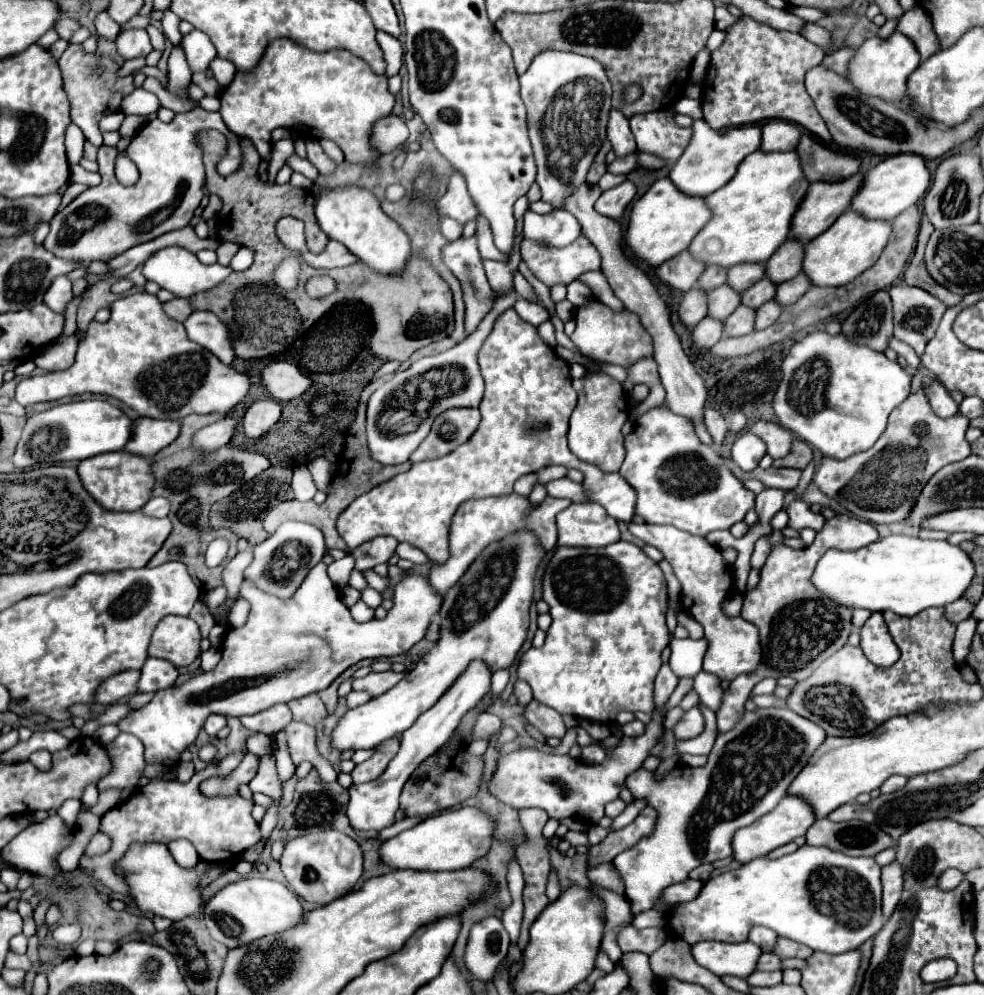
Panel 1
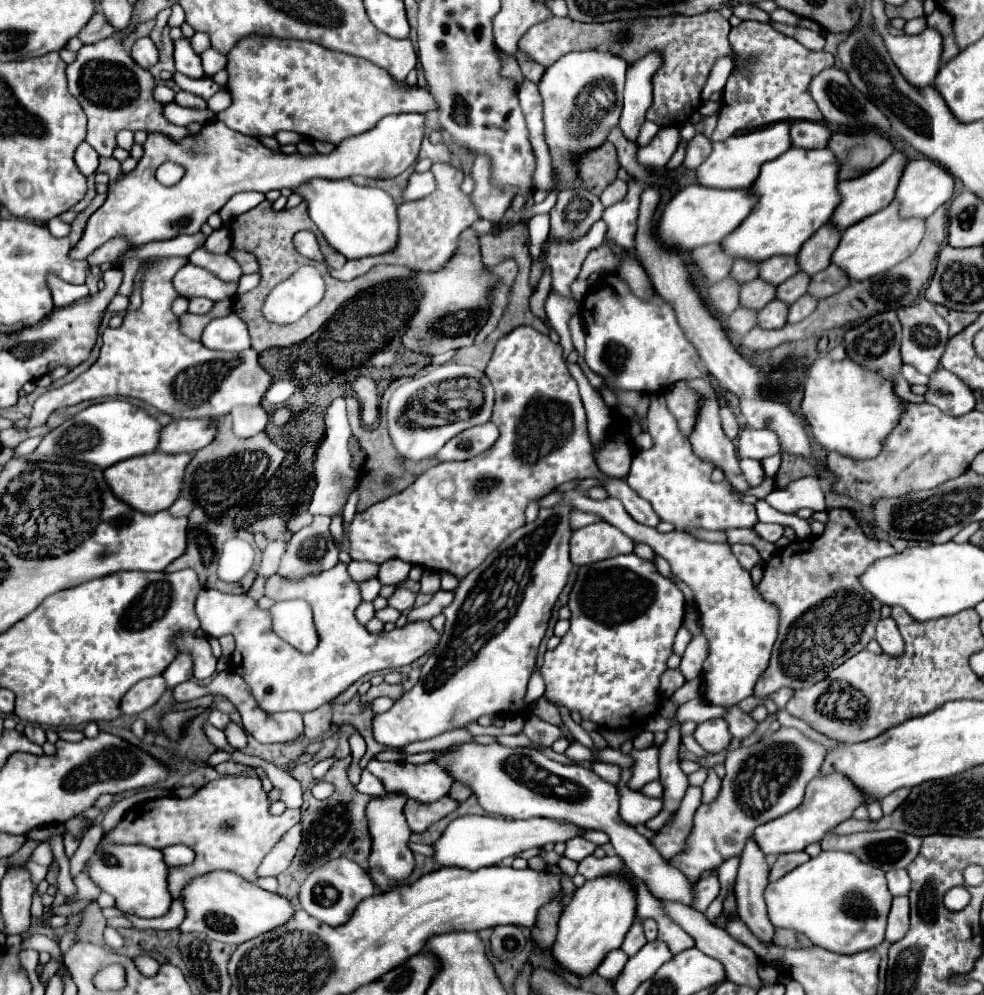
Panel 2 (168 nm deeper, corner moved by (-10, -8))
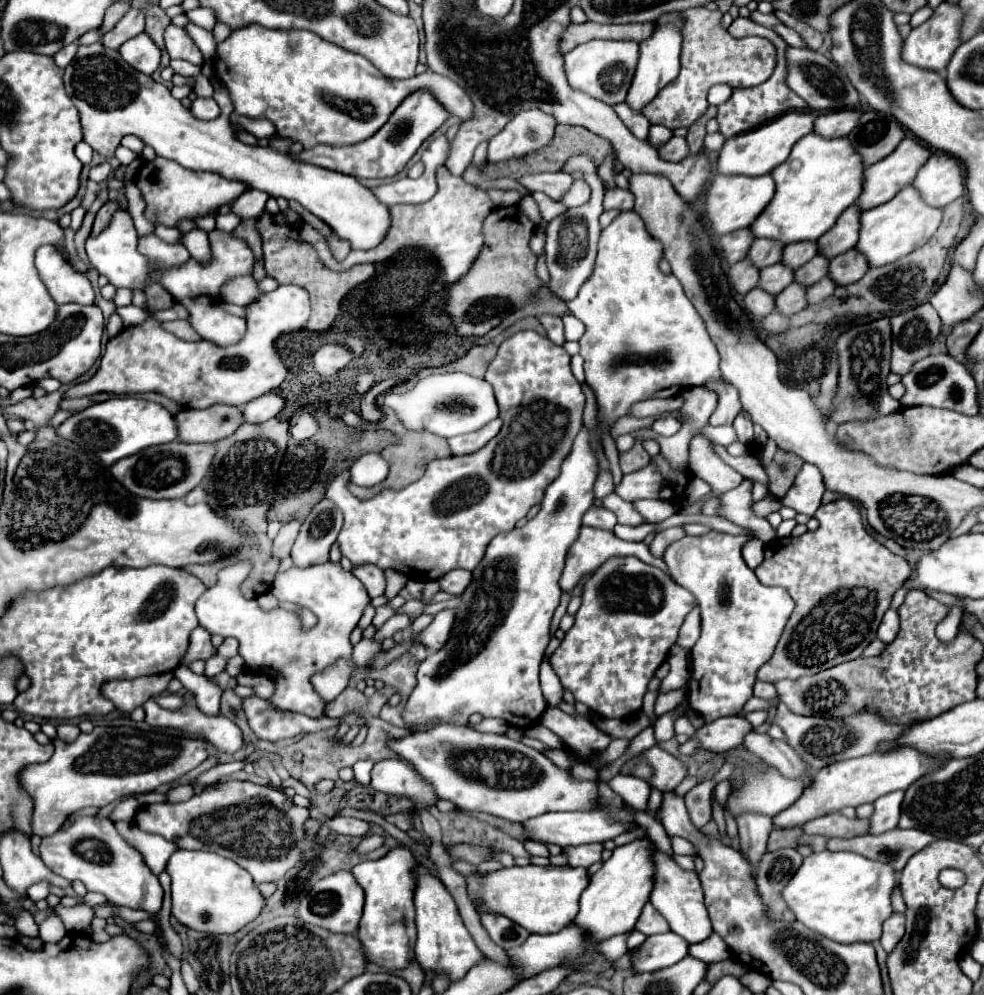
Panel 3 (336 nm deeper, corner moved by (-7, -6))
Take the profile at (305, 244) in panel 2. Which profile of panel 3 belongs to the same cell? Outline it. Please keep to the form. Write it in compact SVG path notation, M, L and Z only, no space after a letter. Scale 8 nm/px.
M441 166L437 170L437 184L439 184L439 190L429 202L423 202L417 206L407 204L407 206L389 208L393 228L387 232L385 240L371 250L351 250L345 260L337 260L333 256L331 248L327 246L327 240L309 224L303 224L299 234L305 242L315 246L315 250L319 252L319 258L331 270L341 272L341 270L349 270L351 266L361 264L361 262L383 262L405 246L421 246L439 258L449 284L459 282L459 278L463 278L463 274L467 274L467 270L471 270L471 266L475 264L475 258L483 250L483 244L485 244L483 220L491 212L493 202L487 194L471 192L471 188L475 188L475 186L467 184L461 176L453 176L445 166Z

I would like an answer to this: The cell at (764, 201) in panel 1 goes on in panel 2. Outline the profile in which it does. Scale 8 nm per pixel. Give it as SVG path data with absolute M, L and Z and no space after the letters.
M790 148L782 156L764 162L756 182L750 186L756 204L746 220L742 220L742 224L720 242L724 252L732 258L754 260L758 264L772 256L794 256L800 246L830 220L830 214L838 206L836 174L838 164L828 148Z

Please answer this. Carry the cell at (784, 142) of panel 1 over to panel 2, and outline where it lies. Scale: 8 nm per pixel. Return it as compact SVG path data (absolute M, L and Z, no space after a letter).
M794 122L790 126L790 142L794 148L826 148L830 128L822 122Z

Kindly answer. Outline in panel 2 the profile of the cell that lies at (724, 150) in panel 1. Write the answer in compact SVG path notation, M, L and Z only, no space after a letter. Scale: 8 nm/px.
M778 122L778 124L770 124L768 130L760 128L754 132L732 136L730 140L712 142L712 154L696 170L698 184L706 188L726 188L726 190L750 188L750 184L756 180L760 172L760 166L768 160L778 158L782 152L790 148L788 130L790 130L788 122Z

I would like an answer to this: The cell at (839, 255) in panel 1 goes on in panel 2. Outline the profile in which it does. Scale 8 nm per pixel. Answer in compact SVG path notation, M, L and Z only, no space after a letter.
M892 202L884 210L852 224L842 232L840 244L832 254L832 264L842 268L850 280L868 280L876 274L888 272L902 260L906 260L924 236L924 220L922 218L900 218L898 202Z

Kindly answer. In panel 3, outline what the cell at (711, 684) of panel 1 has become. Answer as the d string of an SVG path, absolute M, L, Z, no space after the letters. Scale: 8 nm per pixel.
M749 732L745 736L743 746L763 758L769 766L775 766L787 778L801 778L805 786L811 784L811 772L807 772L807 764L795 754L795 750L785 740L773 740L767 734Z

